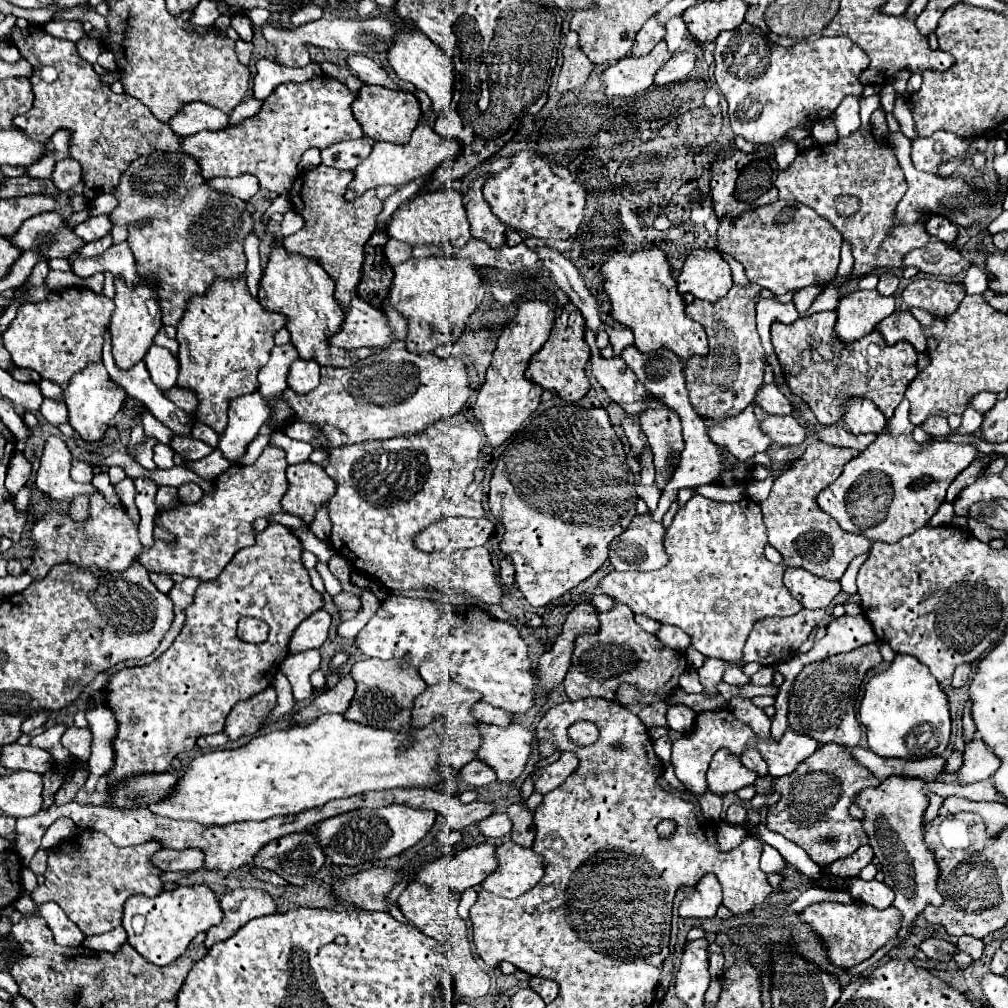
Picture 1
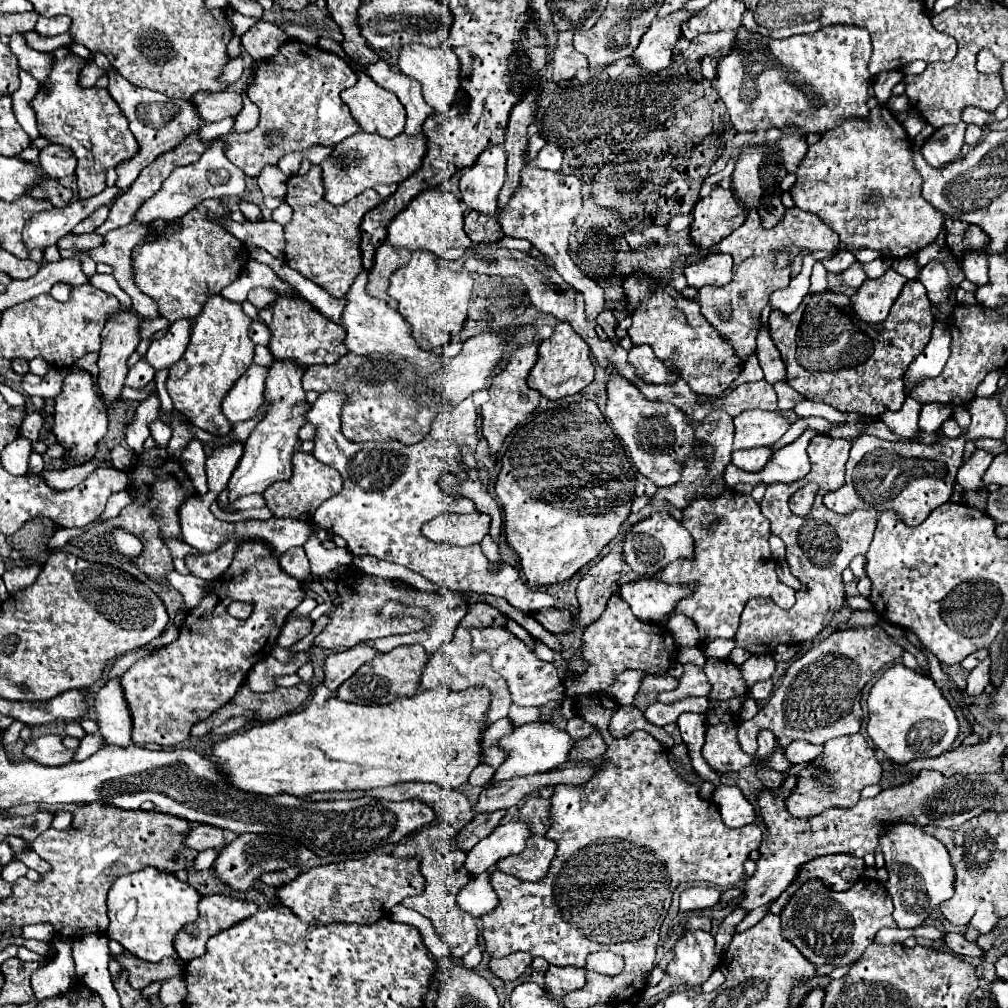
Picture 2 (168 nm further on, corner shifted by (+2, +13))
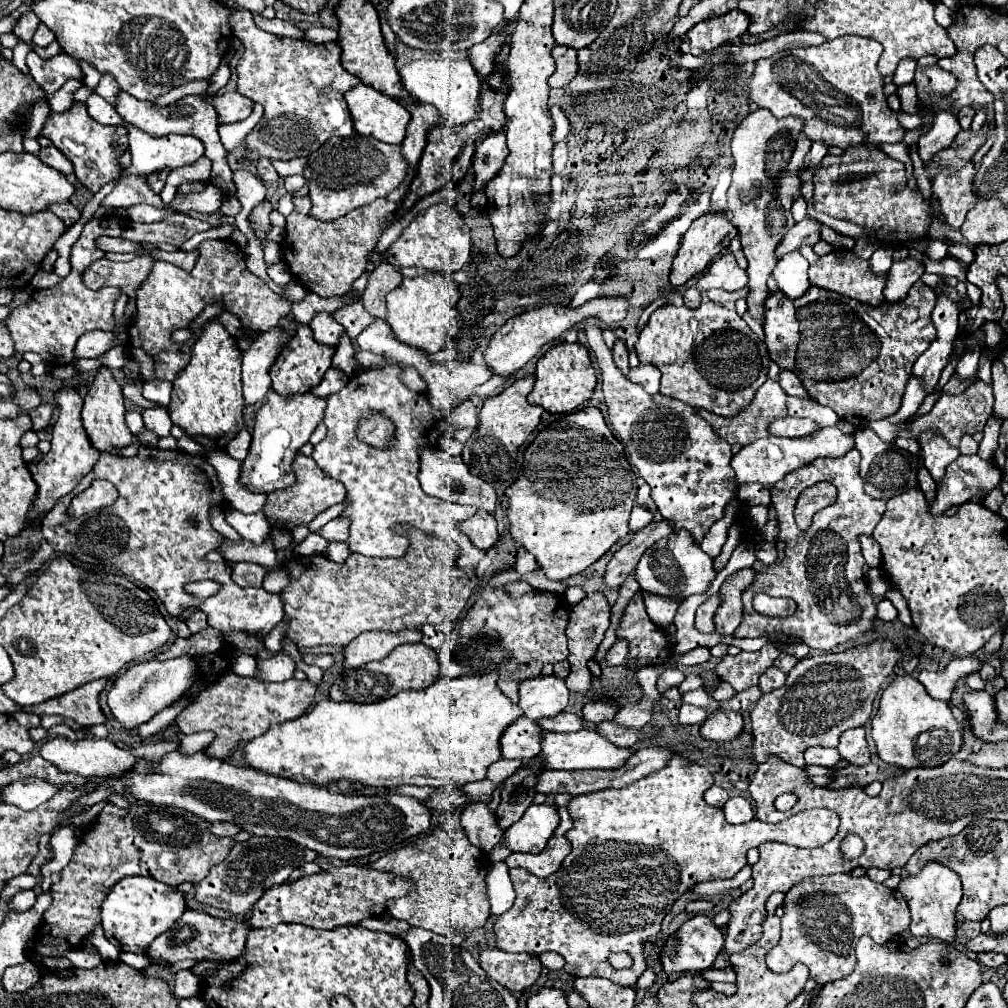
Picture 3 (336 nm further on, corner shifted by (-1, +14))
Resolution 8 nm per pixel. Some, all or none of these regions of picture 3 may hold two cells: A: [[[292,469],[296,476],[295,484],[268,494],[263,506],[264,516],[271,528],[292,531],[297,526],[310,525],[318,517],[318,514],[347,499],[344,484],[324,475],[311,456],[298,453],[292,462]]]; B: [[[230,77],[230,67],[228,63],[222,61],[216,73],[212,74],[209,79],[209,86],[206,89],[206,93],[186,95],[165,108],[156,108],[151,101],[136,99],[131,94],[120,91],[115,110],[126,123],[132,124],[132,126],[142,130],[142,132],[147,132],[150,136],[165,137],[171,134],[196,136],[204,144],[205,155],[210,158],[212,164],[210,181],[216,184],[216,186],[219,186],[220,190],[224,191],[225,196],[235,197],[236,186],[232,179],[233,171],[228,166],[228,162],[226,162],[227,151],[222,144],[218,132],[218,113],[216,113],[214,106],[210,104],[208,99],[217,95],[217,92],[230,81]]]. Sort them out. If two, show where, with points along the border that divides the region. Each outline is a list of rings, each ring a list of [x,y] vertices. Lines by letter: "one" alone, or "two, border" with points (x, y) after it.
A: one
B: one

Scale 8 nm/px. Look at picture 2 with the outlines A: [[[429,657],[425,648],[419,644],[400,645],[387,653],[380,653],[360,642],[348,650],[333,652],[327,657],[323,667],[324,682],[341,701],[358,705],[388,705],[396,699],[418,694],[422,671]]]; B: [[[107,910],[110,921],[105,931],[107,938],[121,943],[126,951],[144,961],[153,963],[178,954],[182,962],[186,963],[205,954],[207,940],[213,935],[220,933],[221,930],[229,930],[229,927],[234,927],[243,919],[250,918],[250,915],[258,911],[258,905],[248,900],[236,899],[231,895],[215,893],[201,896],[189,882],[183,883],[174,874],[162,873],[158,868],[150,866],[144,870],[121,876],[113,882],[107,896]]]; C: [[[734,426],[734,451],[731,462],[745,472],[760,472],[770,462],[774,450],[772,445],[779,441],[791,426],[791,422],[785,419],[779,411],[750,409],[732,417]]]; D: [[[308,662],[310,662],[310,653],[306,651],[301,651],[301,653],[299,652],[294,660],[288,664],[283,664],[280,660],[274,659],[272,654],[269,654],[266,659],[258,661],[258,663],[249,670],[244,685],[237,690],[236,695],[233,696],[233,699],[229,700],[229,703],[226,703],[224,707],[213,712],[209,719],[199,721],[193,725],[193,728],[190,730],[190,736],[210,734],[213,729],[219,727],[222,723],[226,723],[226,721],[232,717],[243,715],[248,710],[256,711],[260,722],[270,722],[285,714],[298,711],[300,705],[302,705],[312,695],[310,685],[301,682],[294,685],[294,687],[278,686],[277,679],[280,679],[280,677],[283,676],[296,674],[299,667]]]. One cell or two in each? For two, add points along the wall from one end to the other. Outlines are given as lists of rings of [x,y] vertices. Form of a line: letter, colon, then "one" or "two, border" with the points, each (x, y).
A: two, border (379, 653), (366, 661), (335, 691)
B: two, border (202, 896), (197, 904), (197, 918), (184, 926), (173, 939), (174, 951), (176, 953)
C: two, border (771, 446), (754, 446), (752, 448), (738, 448), (734, 450)
D: two, border (244, 684), (255, 692), (272, 690), (277, 685)

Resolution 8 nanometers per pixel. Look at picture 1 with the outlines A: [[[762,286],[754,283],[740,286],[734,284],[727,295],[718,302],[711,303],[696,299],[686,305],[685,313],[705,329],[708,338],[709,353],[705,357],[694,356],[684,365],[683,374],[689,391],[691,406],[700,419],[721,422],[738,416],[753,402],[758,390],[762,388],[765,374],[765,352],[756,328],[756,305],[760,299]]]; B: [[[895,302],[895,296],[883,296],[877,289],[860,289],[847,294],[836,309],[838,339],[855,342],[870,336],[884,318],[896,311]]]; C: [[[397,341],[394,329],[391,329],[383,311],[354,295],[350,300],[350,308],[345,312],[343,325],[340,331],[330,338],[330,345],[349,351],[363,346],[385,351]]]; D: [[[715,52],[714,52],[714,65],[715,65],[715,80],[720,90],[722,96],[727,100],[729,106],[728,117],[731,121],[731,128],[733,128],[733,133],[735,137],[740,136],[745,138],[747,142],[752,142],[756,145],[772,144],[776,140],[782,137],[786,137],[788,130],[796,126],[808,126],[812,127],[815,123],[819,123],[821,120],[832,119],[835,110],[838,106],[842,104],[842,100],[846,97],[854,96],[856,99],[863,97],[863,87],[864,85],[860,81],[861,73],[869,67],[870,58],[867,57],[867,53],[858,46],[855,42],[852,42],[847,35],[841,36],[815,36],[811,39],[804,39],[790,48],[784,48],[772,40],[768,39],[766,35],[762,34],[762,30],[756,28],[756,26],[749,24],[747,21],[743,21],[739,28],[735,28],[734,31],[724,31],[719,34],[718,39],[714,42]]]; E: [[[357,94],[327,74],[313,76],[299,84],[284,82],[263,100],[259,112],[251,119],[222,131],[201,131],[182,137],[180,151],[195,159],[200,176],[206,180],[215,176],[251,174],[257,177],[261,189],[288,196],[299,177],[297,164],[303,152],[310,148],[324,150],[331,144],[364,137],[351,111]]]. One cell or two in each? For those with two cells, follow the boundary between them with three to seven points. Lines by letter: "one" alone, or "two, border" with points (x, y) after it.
A: one
B: one
C: one
D: one
E: one

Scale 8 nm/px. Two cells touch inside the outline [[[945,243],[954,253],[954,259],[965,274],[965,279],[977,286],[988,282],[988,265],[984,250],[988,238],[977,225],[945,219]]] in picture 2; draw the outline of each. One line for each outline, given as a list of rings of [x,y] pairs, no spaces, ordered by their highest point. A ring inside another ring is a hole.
[[[945,219],[943,229],[945,229],[945,243],[953,251],[954,256],[960,257],[967,250],[984,252],[988,238],[977,225]]]
[[[967,250],[960,257],[954,256],[954,259],[965,274],[965,279],[977,286],[985,285],[988,282],[988,265],[984,252]]]

